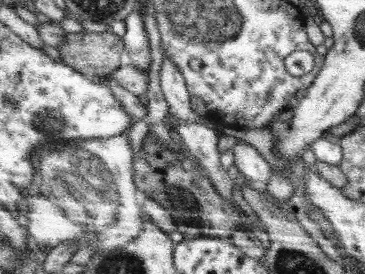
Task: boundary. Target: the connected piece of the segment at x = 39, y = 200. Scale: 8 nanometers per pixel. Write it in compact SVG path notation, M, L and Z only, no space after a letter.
M126 133L108 139L84 139L76 141L76 144L58 143L40 147L32 157L36 177L26 199L30 209L28 226L37 247L47 254L61 243L80 240L82 245L91 243L100 252L113 252L140 237L146 224L141 204L143 195L136 183L134 157L130 138Z

